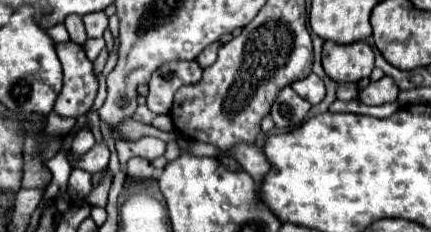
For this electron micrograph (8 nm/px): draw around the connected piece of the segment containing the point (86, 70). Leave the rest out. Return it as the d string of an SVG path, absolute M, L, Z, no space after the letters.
M71 40L57 44L57 56L63 64L63 90L53 110L63 118L79 118L89 112L97 94L93 64L85 56L83 46Z

